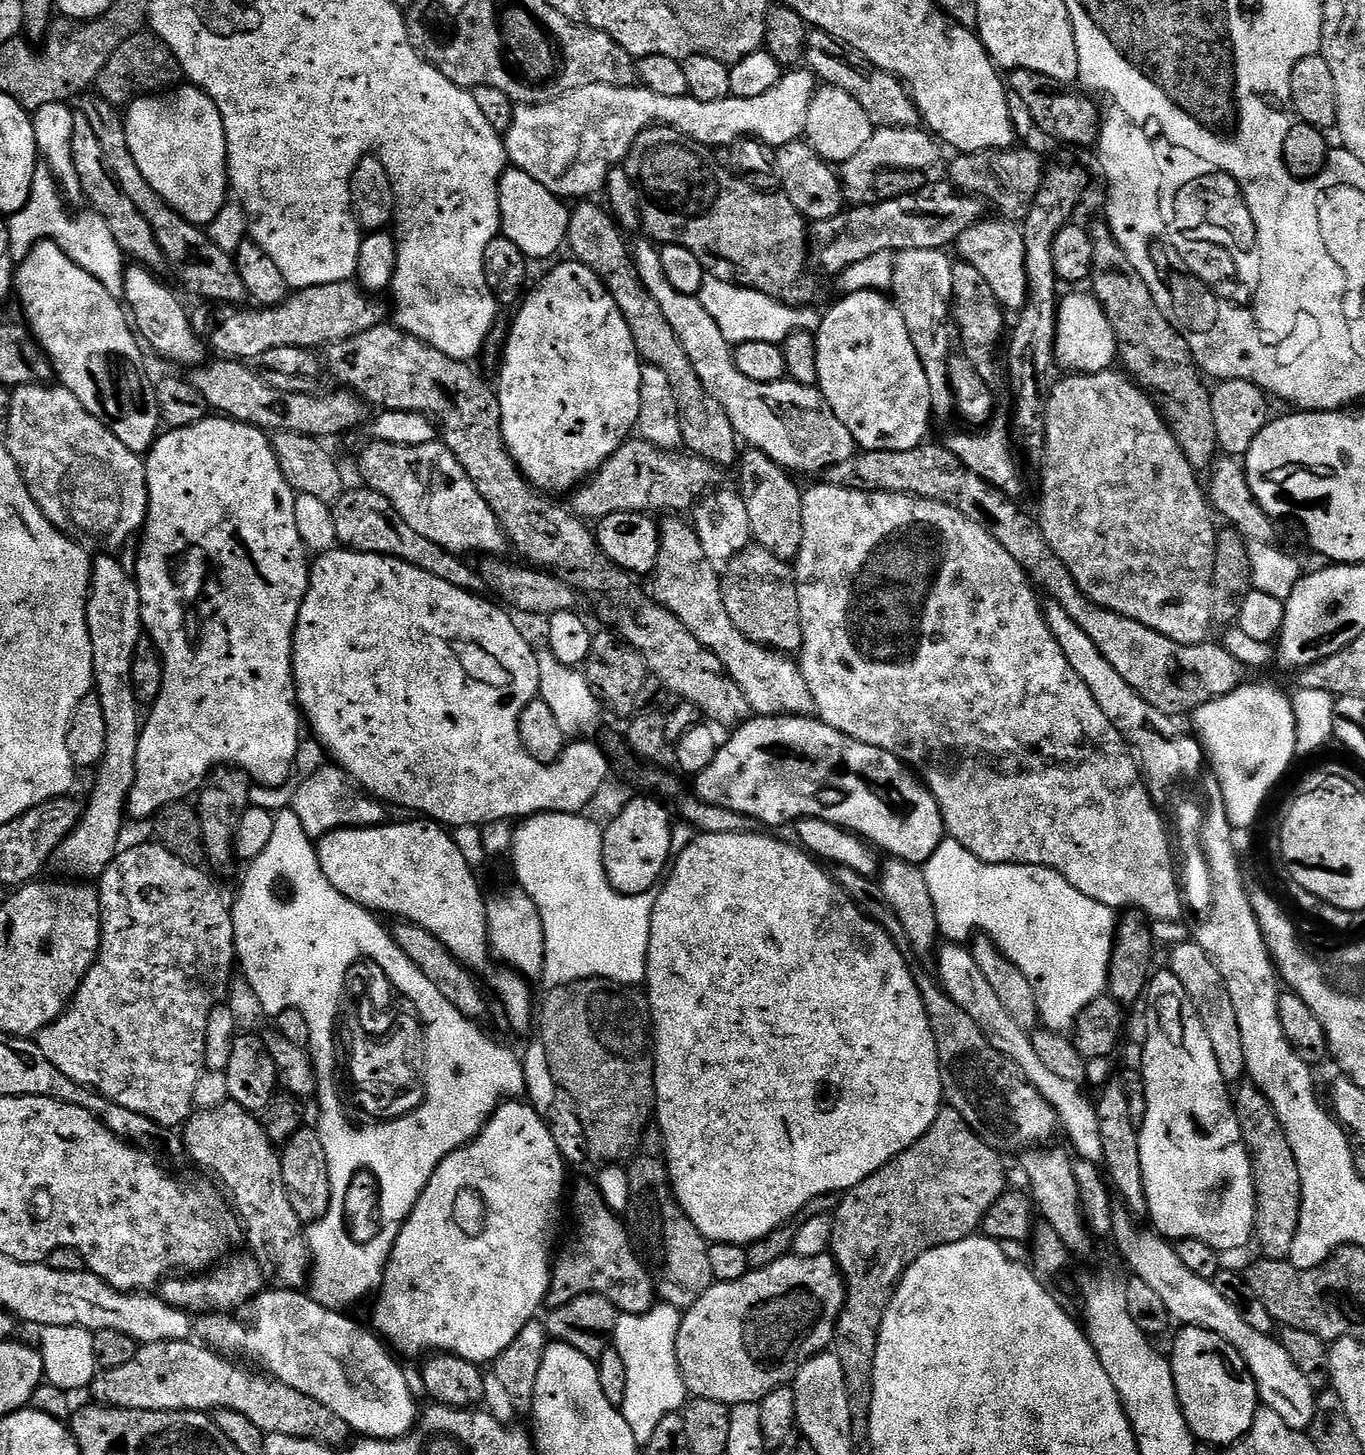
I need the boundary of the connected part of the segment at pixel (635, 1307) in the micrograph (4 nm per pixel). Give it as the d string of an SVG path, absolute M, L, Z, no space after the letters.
M591 1179L578 1181L576 1189L573 1192L571 1189L570 1200L571 1196L572 1225L560 1253L557 1256L555 1253L550 1264L547 1307L561 1308L579 1296L599 1294L616 1307L617 1313L625 1316L640 1316L651 1310L657 1299L652 1274L638 1255L625 1221L606 1206Z

